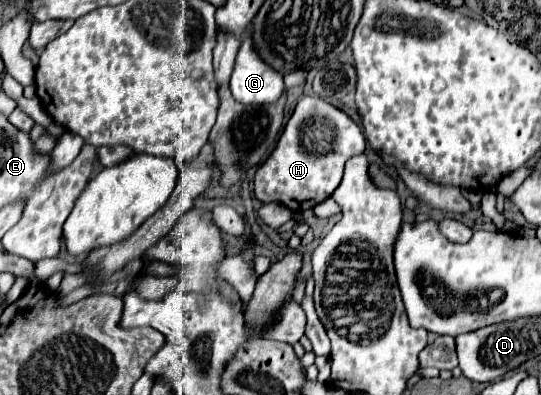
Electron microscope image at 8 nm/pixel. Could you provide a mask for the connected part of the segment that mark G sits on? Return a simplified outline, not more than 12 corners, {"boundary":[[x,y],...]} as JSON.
{"boundary":[[248,31],[230,91],[244,105],[276,103],[282,75],[252,55]]}

